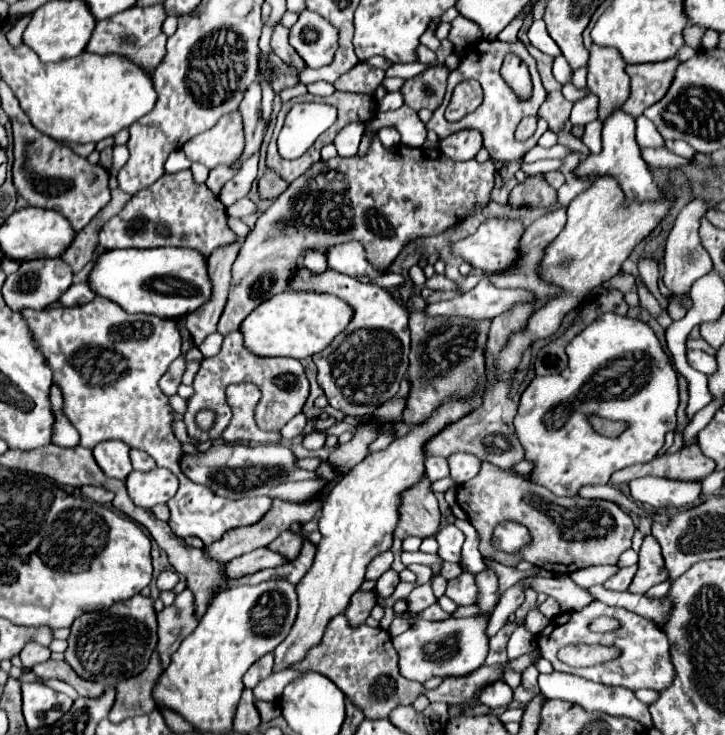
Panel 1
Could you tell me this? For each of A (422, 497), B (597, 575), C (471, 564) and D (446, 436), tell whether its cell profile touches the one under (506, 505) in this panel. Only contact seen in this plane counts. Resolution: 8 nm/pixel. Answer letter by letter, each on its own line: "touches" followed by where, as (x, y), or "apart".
A: apart
B: touches (592, 565)
C: touches (478, 536)
D: touches (496, 466)

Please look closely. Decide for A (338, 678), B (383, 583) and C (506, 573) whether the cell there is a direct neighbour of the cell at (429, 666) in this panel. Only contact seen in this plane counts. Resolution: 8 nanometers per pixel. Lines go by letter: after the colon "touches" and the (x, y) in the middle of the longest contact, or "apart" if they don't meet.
A: touches (398, 665)
B: apart
C: touches (498, 580)

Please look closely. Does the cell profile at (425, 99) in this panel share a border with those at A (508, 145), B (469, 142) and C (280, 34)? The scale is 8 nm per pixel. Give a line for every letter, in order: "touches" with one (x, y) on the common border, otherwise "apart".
A: touches (444, 93)
B: apart
C: apart

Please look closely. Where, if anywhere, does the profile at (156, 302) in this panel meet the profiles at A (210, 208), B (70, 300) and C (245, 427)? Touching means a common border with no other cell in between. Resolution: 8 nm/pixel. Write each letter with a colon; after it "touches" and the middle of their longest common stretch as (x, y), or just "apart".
A: touches (158, 247)
B: touches (91, 288)
C: apart

